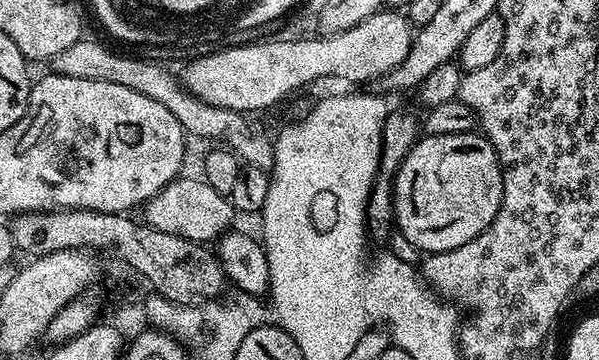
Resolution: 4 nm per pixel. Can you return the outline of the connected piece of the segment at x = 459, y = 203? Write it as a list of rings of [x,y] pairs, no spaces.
[[[478,132],[452,136],[426,134],[419,137],[395,173],[393,225],[399,235],[406,237],[421,252],[448,252],[452,248],[468,244],[468,240],[480,236],[480,232],[484,232],[484,228],[496,220],[503,192],[502,166],[498,163],[498,154],[489,138]]]

